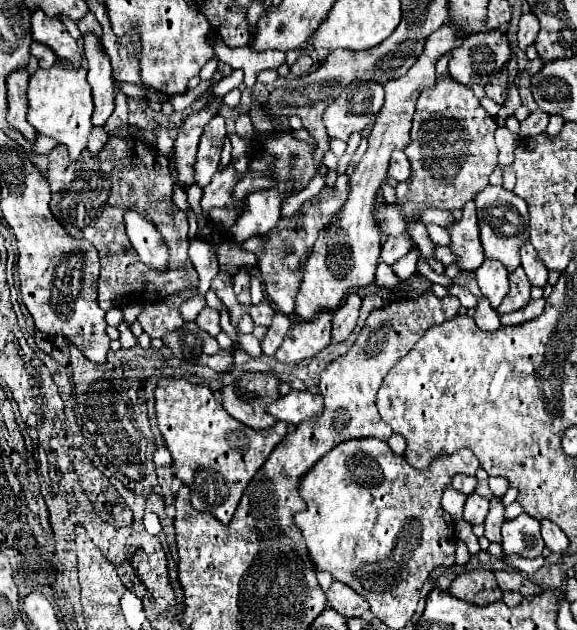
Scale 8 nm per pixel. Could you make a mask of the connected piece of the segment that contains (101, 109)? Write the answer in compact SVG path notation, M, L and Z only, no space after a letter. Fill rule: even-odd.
M95 33L83 35L85 43L85 57L89 63L89 85L93 89L93 125L105 125L107 117L113 113L113 93L115 93L115 79L111 75L111 61L103 49L101 39Z

